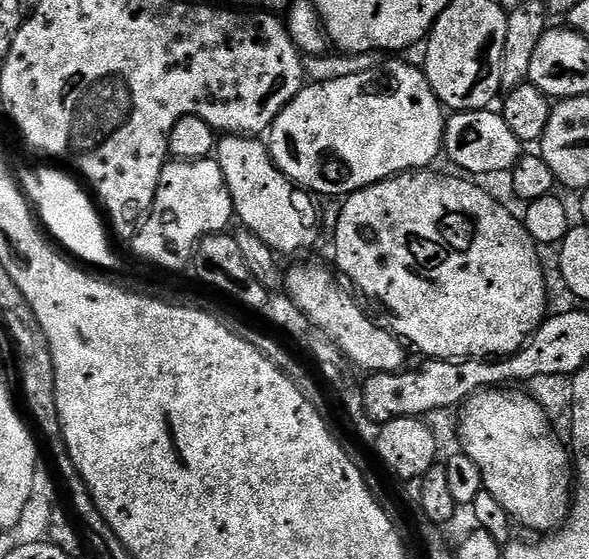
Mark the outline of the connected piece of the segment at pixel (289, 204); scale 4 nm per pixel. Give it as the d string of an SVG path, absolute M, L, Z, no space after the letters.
M236 134L222 135L217 142L215 159L223 170L225 185L231 194L233 215L239 221L240 227L263 238L263 242L267 242L267 246L271 246L274 252L282 257L293 256L296 252L305 252L308 248L316 246L317 239L320 238L321 232L323 233L323 216L319 211L319 204L317 208L318 201L306 189L294 184L277 169L269 153L268 143L264 139Z

